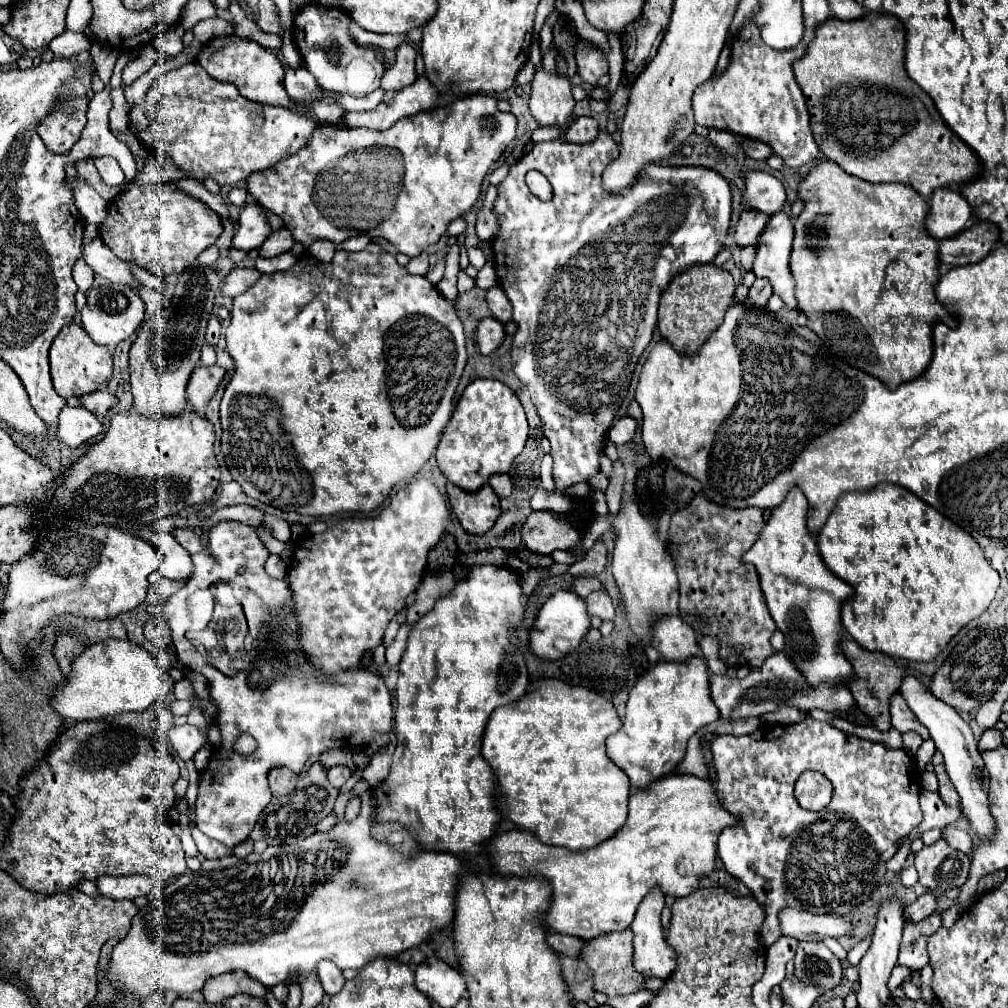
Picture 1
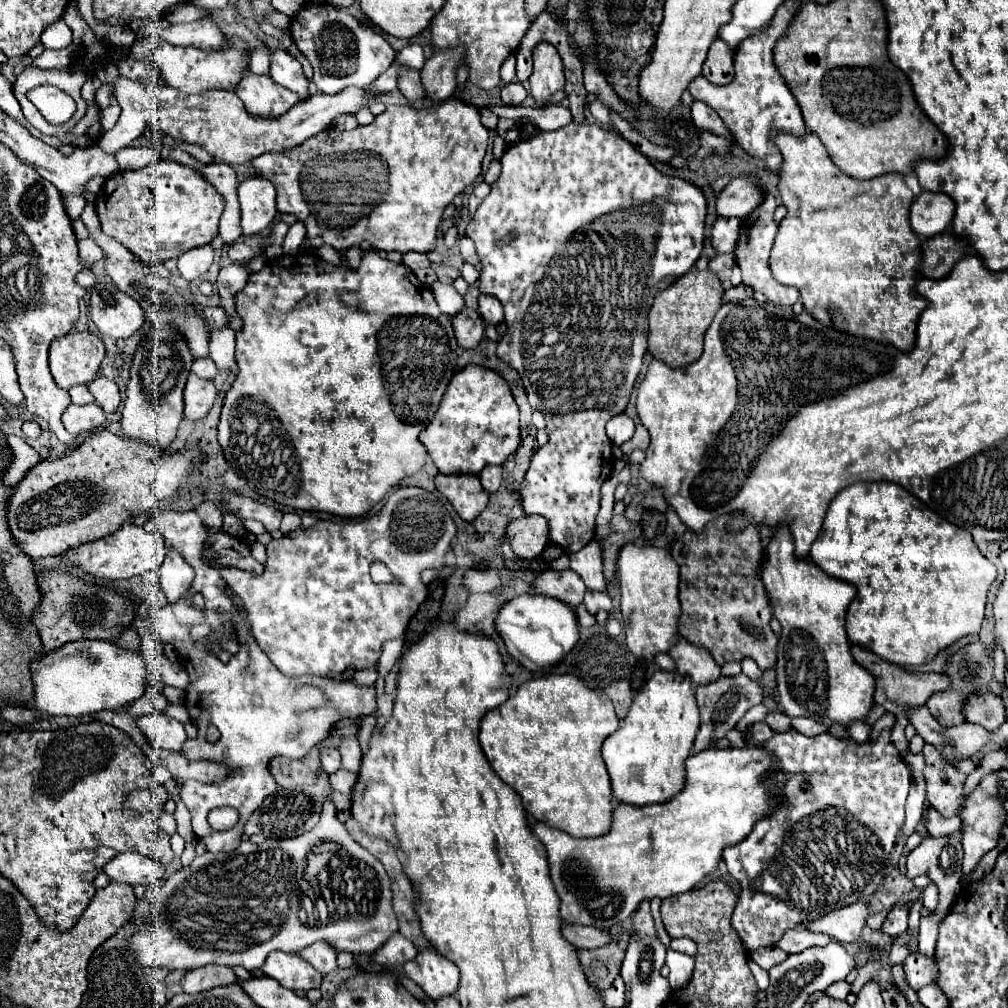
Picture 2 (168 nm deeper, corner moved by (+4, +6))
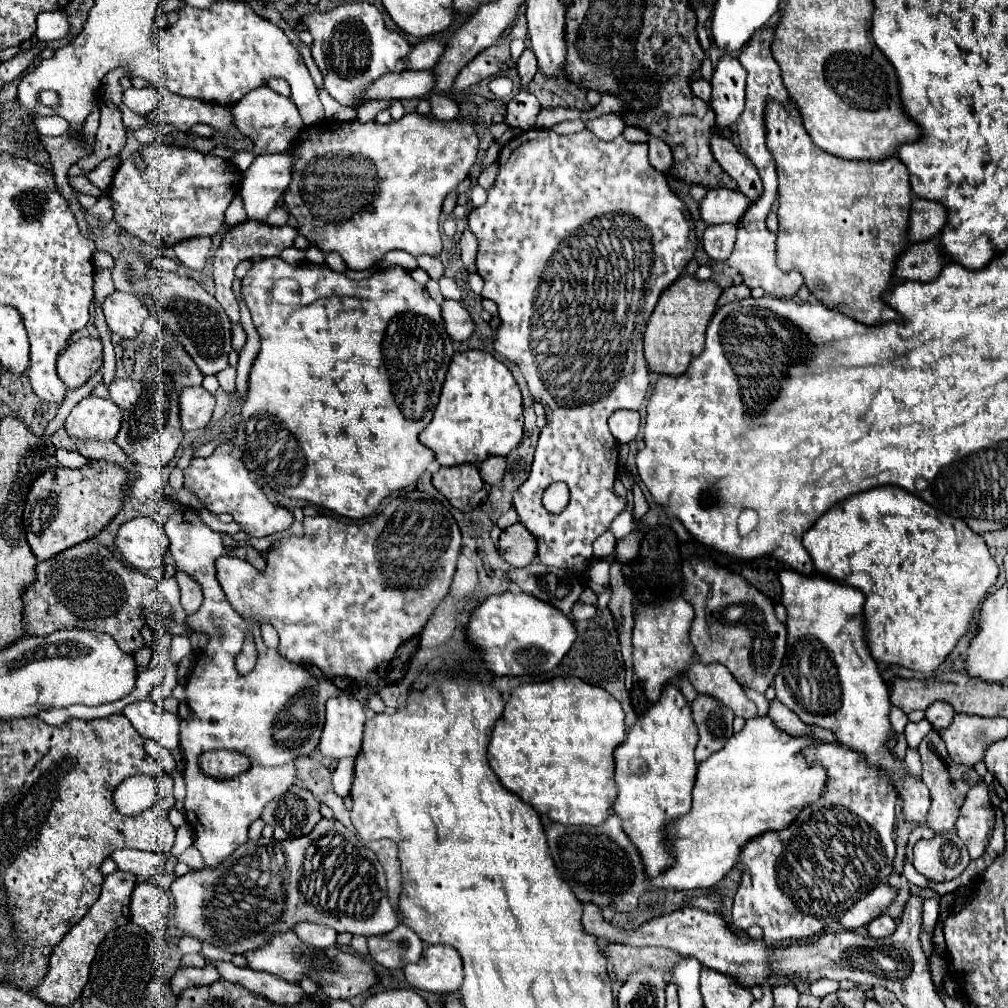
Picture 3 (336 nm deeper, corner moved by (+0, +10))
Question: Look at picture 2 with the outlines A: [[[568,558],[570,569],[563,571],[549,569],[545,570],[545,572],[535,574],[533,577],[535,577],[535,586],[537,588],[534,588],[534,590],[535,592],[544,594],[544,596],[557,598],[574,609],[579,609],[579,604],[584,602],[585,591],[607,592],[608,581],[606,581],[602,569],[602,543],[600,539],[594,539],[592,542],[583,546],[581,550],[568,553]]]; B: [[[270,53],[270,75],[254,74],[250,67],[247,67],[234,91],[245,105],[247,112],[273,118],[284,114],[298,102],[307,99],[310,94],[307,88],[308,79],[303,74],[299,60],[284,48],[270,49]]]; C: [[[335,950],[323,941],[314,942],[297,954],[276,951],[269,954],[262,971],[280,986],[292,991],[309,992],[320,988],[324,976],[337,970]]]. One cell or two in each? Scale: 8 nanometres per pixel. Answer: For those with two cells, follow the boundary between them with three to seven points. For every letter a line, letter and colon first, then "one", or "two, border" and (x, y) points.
A: two, border (570, 569), (581, 578), (585, 590)
B: two, border (269, 76), (277, 83), (294, 91), (302, 99)
C: two, border (298, 952), (310, 964), (323, 976)

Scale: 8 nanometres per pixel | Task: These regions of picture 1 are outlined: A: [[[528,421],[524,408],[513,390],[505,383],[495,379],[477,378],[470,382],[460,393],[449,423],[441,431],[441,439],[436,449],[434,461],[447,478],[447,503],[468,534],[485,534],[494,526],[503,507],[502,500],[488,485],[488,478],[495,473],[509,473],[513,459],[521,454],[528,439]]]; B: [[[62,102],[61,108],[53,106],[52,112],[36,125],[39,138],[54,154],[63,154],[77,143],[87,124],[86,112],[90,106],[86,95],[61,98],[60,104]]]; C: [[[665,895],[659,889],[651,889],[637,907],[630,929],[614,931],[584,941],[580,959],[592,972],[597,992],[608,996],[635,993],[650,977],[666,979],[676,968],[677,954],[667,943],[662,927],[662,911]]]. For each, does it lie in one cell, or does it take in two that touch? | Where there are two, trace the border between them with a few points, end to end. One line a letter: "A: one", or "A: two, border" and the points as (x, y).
A: two, border (448, 481), (468, 491), (474, 491), (487, 483)
B: one
C: two, border (630, 929), (632, 934), (632, 966), (646, 979)

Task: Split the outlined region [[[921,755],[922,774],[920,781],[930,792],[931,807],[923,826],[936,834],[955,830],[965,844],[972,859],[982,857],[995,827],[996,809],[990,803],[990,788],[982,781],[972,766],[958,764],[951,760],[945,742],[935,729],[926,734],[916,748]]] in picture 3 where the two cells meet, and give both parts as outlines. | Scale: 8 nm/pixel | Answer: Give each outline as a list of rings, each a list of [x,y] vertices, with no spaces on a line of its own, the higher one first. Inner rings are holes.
[[[935,729],[926,734],[923,741],[916,748],[921,755],[922,774],[920,781],[925,783],[930,792],[931,807],[927,813],[927,819],[923,826],[931,828],[936,834],[955,830],[954,826],[960,814],[960,808],[965,802],[965,797],[971,787],[982,781],[979,774],[972,766],[958,764],[951,760],[950,754],[947,753],[945,742],[941,735]]]
[[[980,781],[976,786],[971,787],[963,806],[960,808],[960,814],[954,826],[958,838],[961,838],[972,859],[982,857],[995,827],[996,809],[990,803],[989,795],[990,788],[986,786],[984,781]]]

